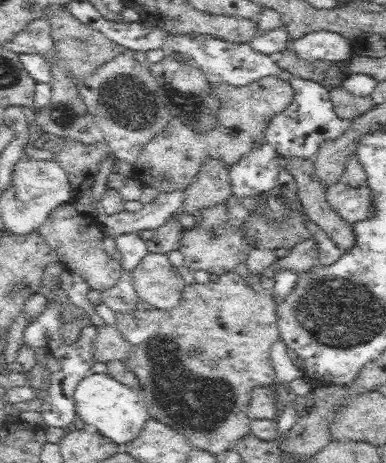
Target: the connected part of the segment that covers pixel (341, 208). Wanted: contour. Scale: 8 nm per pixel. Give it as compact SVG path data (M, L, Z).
M340 179L325 186L328 205L349 224L368 216L370 193L366 186L351 187Z

